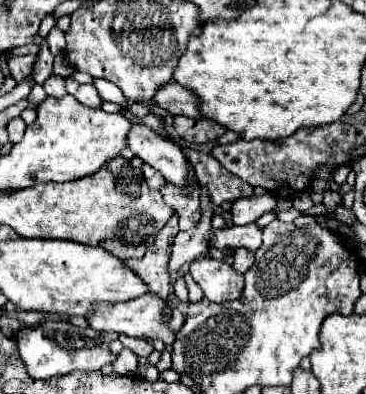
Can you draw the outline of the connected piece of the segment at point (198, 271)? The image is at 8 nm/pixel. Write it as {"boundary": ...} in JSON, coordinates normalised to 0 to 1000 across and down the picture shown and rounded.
{"boundary":[[[552,652],[525,662],[519,698],[557,739],[557,754],[585,769],[612,769],[661,754],[667,698],[650,693],[628,668]]]}

